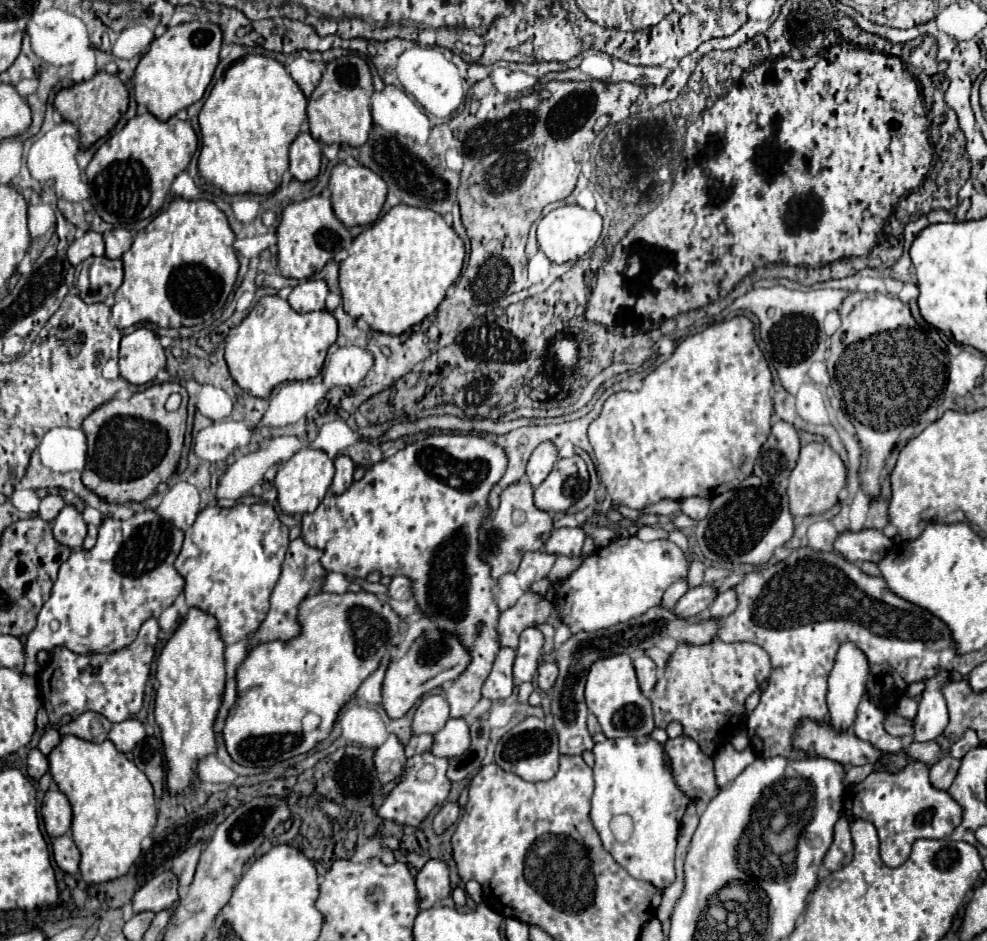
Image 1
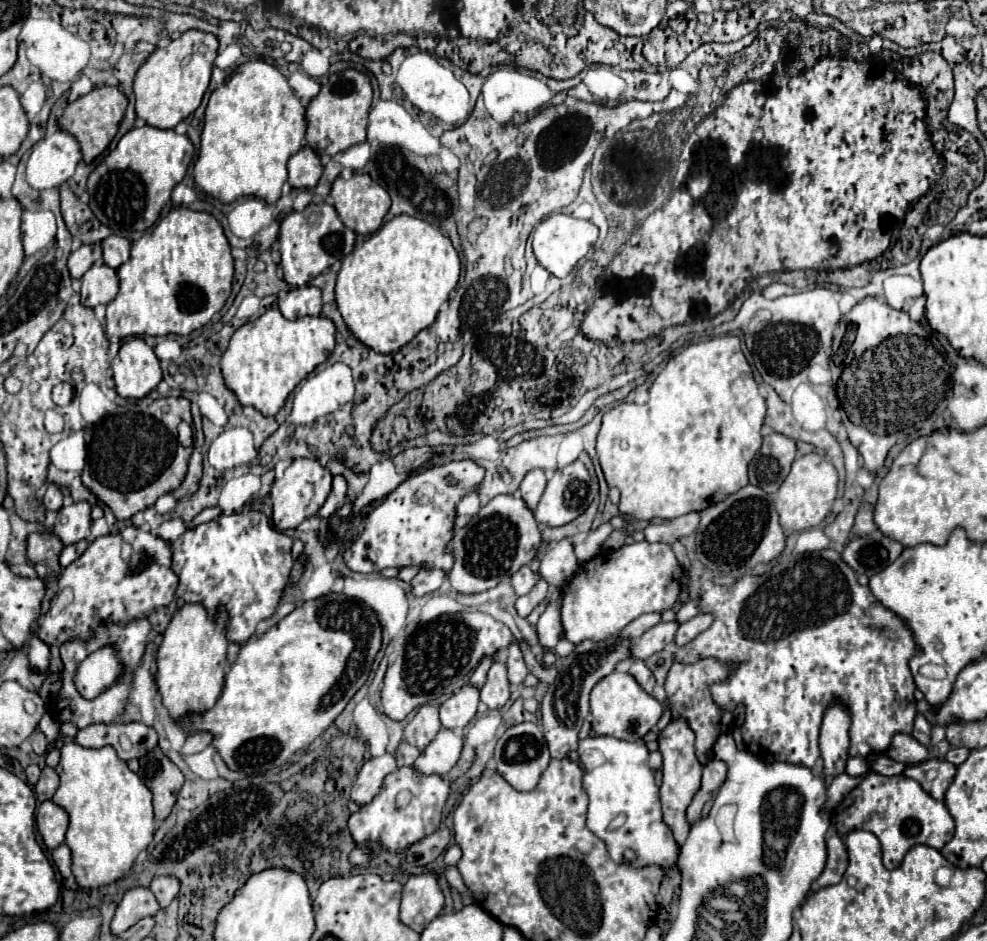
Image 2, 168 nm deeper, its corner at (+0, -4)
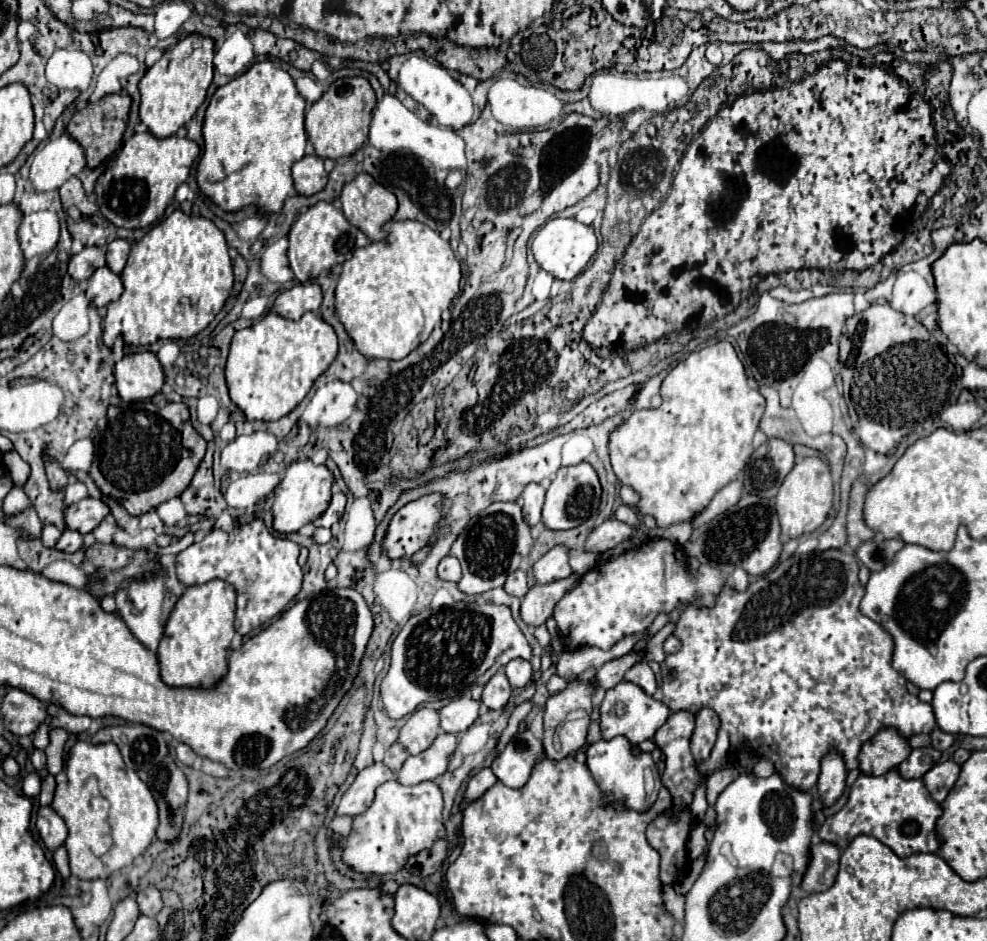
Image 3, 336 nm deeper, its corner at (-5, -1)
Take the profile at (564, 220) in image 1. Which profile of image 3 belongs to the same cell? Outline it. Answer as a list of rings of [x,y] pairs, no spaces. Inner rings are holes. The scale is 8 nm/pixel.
[[[553,217],[543,227],[539,227],[539,231],[535,233],[535,239],[531,243],[531,251],[535,255],[535,261],[541,265],[541,269],[551,273],[555,279],[569,281],[575,275],[579,275],[585,269],[585,265],[589,263],[589,259],[595,255],[597,237],[595,237],[591,225],[579,223],[577,219]]]

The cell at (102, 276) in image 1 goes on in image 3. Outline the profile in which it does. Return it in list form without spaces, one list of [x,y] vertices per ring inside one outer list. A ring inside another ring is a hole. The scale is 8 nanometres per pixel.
[[[101,267],[89,277],[86,297],[95,307],[103,307],[109,305],[111,301],[117,301],[121,293],[123,293],[121,277],[113,273],[109,267]]]

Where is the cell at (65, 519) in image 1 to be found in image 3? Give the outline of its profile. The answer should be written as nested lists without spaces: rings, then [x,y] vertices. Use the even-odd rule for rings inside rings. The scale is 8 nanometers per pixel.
[[[85,497],[79,503],[73,503],[65,511],[65,523],[67,529],[75,529],[79,533],[91,533],[103,517],[109,513],[109,507],[101,499]]]

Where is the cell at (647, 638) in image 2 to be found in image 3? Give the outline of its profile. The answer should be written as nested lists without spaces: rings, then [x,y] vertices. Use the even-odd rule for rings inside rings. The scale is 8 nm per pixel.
[[[631,651],[627,653],[625,657],[619,657],[619,659],[613,659],[613,661],[607,661],[599,671],[597,671],[597,681],[599,681],[599,687],[613,687],[617,685],[619,681],[623,681],[623,675],[627,669],[631,669],[635,663],[643,661],[645,653],[641,651]]]

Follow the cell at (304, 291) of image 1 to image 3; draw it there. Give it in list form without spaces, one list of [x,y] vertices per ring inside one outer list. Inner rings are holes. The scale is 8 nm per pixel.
[[[297,283],[295,287],[279,293],[273,303],[273,311],[287,319],[301,319],[307,311],[319,311],[323,301],[321,287],[317,283]]]

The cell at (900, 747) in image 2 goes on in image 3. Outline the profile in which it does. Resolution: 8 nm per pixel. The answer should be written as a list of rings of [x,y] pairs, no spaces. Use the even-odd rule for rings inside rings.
[[[881,729],[881,733],[861,747],[859,769],[867,775],[883,775],[905,761],[911,751],[909,739],[901,737],[901,733],[893,733],[893,729]]]

